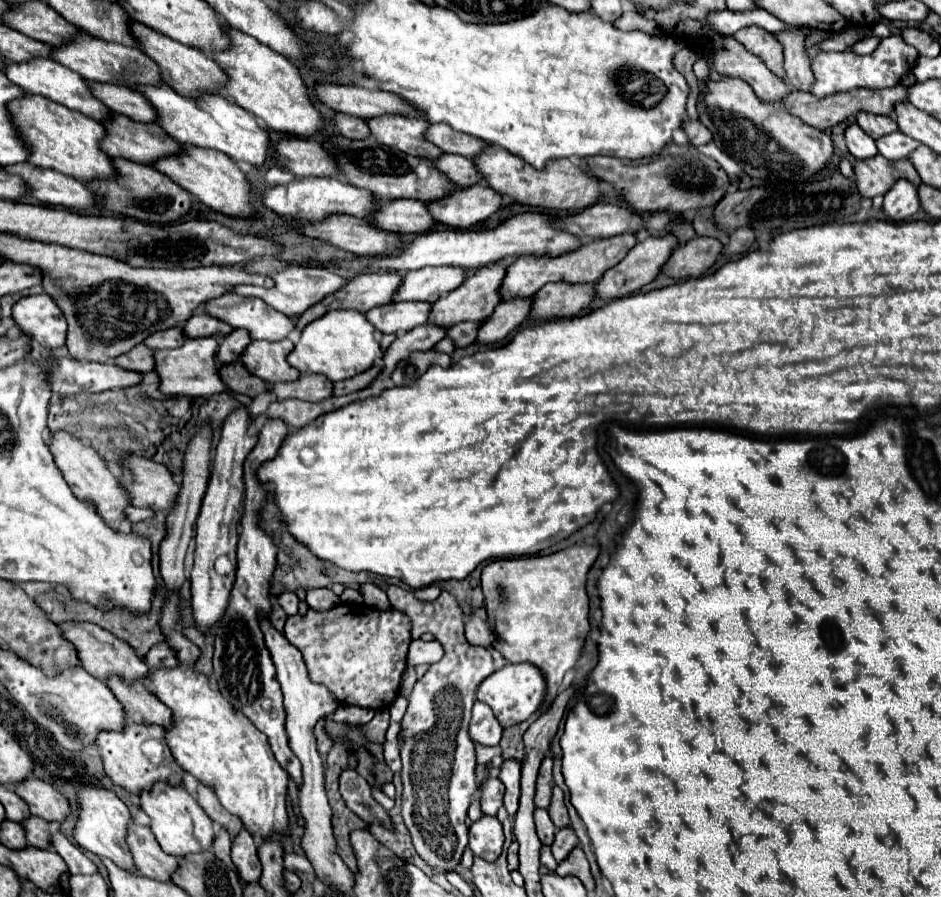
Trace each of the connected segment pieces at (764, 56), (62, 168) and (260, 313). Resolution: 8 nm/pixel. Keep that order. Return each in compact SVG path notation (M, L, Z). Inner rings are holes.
M748 26L740 28L736 34L736 40L754 56L758 56L770 72L774 72L778 78L782 78L786 72L782 68L782 44L776 40L774 34L766 32L760 26Z
M26 94L24 98L14 100L10 104L10 114L12 122L18 124L18 132L22 134L24 142L30 144L32 154L28 160L32 160L34 166L52 168L80 182L114 180L118 176L112 158L100 148L100 142L108 136L100 122L34 94Z
M232 292L218 300L208 300L202 310L232 328L242 328L252 340L282 340L294 328L294 320L270 308L260 298L242 298Z

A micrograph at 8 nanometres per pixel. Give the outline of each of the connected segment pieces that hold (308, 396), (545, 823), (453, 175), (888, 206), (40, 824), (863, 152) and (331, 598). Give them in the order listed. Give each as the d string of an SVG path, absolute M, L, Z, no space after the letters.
M300 374L300 378L294 382L272 384L270 392L276 396L276 400L298 398L306 402L322 402L332 396L332 382L322 374Z
M536 808L536 812L534 812L534 820L536 820L536 830L538 830L538 838L542 840L542 844L552 844L552 840L554 840L554 834L556 834L556 830L554 830L554 822L550 820L550 814L548 814L548 810L542 810L542 808Z
M442 154L442 158L436 162L436 166L442 174L446 174L458 186L466 188L466 186L484 182L478 168L474 168L474 160L470 160L470 158L464 158L458 154Z
M898 180L884 196L884 216L892 222L906 222L910 220L920 208L916 186L908 180Z
M32 816L30 820L22 822L24 830L26 830L26 838L28 838L28 844L34 846L34 848L44 848L44 850L50 850L52 844L50 844L50 822L42 820L42 818L36 818Z
M852 124L846 130L846 146L848 146L850 154L858 160L866 160L866 158L872 158L878 154L876 142L858 124Z
M306 588L306 602L314 610L328 610L336 606L340 598L330 588Z

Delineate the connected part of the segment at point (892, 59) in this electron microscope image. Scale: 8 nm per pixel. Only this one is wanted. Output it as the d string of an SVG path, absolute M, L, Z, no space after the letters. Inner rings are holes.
M902 36L882 38L878 48L872 54L860 56L852 52L820 52L812 60L812 70L816 82L812 86L812 94L818 98L832 96L838 92L850 92L854 88L892 88L898 86L902 76L906 76L914 68L914 60L918 60L916 48L908 46Z

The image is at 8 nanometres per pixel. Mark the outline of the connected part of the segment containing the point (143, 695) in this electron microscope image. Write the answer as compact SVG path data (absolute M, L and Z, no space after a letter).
M112 676L106 686L122 702L126 710L126 722L158 724L164 728L170 728L170 724L174 724L174 716L170 714L166 704L162 704L154 694L150 694L150 690L146 690L142 682L134 682L128 686L116 676Z

